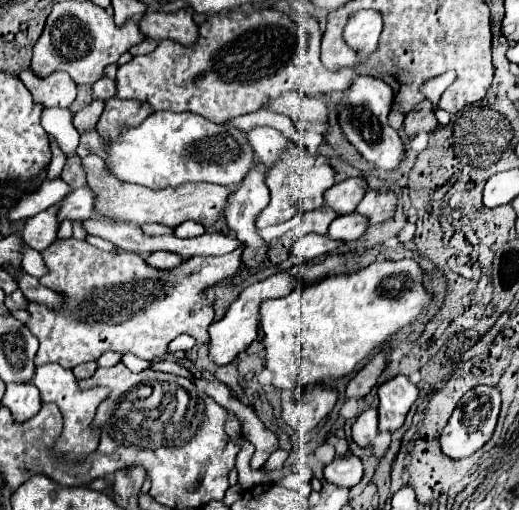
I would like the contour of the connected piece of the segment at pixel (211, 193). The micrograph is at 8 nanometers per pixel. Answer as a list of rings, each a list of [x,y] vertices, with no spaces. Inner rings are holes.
[[[90,153],[82,159],[82,167],[86,171],[86,183],[96,195],[96,211],[104,217],[120,219],[120,221],[132,221],[134,225],[144,223],[162,223],[168,227],[178,227],[182,221],[196,221],[204,227],[212,227],[222,215],[228,205],[228,197],[234,193],[234,187],[222,187],[222,185],[210,185],[210,183],[198,183],[198,185],[186,185],[178,189],[148,189],[134,183],[122,183],[120,179],[106,173],[102,157]]]

